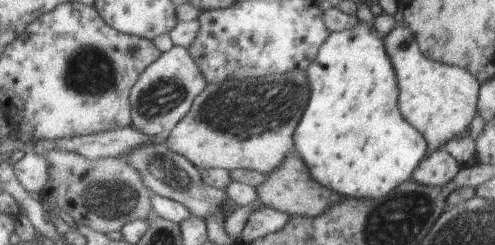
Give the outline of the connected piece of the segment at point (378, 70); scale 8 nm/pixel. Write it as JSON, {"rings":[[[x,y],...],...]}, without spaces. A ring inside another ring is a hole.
{"rings":[[[359,21],[353,28],[332,32],[319,47],[315,60],[308,66],[305,74],[311,86],[311,100],[308,100],[309,106],[305,109],[305,114],[303,114],[301,122],[299,122],[295,129],[294,141],[296,142],[296,152],[304,160],[313,180],[317,181],[321,186],[335,191],[342,198],[378,199],[388,195],[401,183],[412,178],[412,174],[417,168],[417,165],[425,158],[425,156],[427,156],[427,141],[400,113],[398,107],[399,89],[397,75],[395,74],[393,63],[385,48],[384,36],[380,35],[369,23],[361,21]]]}

